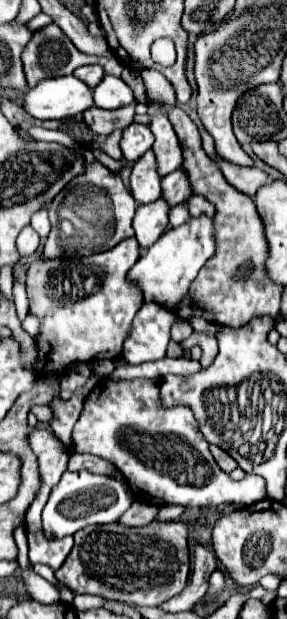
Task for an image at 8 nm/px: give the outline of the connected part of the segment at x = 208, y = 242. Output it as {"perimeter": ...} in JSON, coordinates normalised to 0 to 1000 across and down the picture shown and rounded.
{"perimeter":[[[721,351],[666,354],[631,367],[582,370],[456,431],[449,454],[484,460],[505,486],[554,489],[554,493],[617,493],[686,447],[693,435],[714,428],[721,418],[749,412],[749,383],[742,383],[742,357]]]}

